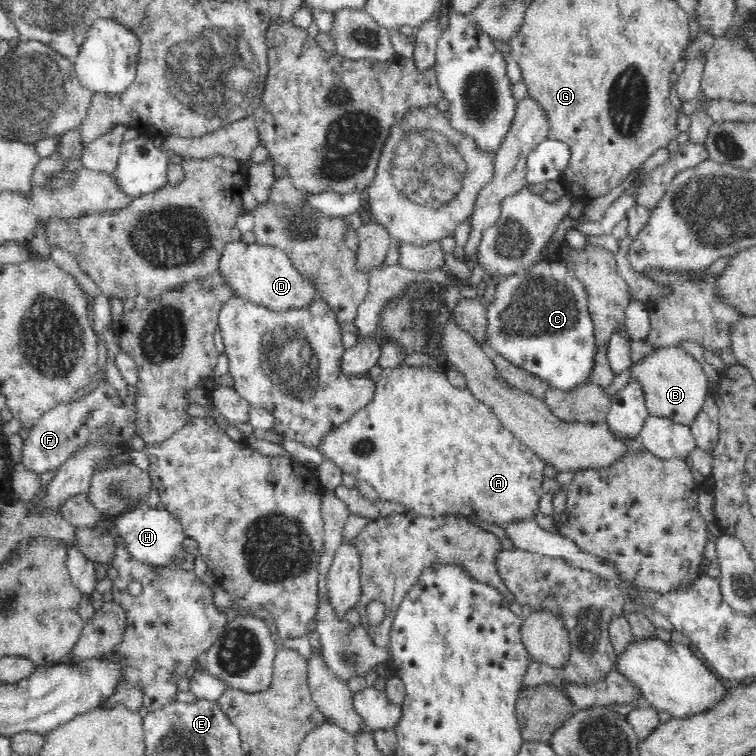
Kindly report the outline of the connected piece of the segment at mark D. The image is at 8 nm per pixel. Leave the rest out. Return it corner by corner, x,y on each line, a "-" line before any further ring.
232,242
225,246
221,254
222,277
240,298
254,301
274,312
288,312
291,310
308,310
314,302
322,302
324,298
318,291
318,285
304,277
290,261
290,256
280,248

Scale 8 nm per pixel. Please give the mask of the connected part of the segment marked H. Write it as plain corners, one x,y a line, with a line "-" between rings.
146,500
142,501
136,510
118,518
115,522
117,533
123,538
128,552
135,560
153,567
169,566
182,552
184,531
182,525
170,512
149,507

